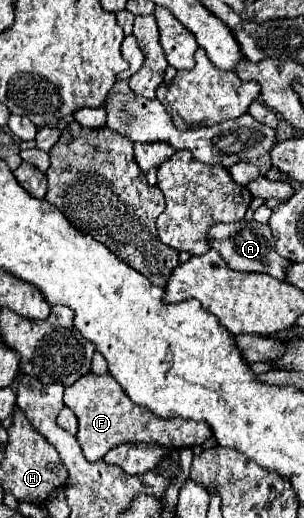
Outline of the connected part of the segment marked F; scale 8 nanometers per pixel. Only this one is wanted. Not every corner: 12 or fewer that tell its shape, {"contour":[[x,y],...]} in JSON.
{"contour":[[110,373],[66,387],[86,459],[122,443],[202,445],[212,429],[132,403]]}

